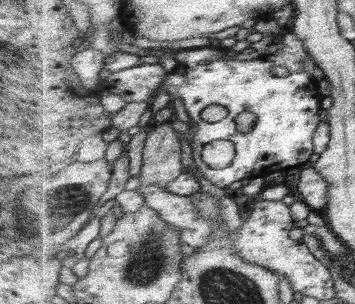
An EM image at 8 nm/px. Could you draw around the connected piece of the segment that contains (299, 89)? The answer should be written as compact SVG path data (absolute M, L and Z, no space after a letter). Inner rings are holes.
M293 32L282 35L281 42L283 48L272 55L261 56L251 61L241 61L241 59L215 59L213 63L207 65L197 65L195 69L183 69L171 65L166 80L163 83L166 91L171 97L179 97L184 104L191 121L193 121L194 138L191 143L193 151L193 161L196 167L203 173L203 176L214 185L227 190L227 187L235 181L241 181L248 177L261 177L273 171L285 172L290 168L297 168L307 161L312 161L313 153L313 135L317 125L321 123L319 111L321 111L321 95L319 94L319 83L309 73L303 70L303 61L312 60L307 54L307 48L301 39ZM275 67L285 67L290 74L284 77L273 75ZM209 105L221 105L228 110L228 115L217 122L205 121L201 119L201 111ZM250 111L258 115L255 127L249 133L241 133L236 124L237 115ZM229 140L236 145L236 156L233 163L225 169L213 169L204 162L202 153L203 148L212 141Z

